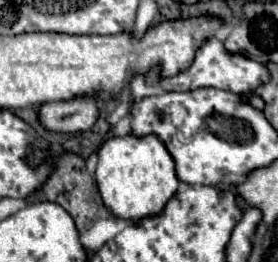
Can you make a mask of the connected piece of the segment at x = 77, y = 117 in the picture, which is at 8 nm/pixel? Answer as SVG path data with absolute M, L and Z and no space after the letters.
M76 97L70 101L44 103L38 107L38 123L46 131L78 133L88 131L98 117L96 97Z

